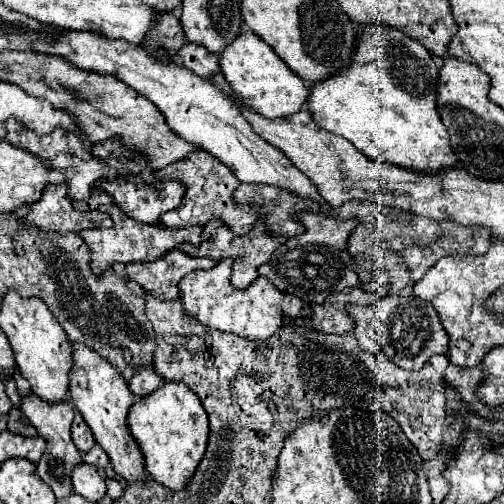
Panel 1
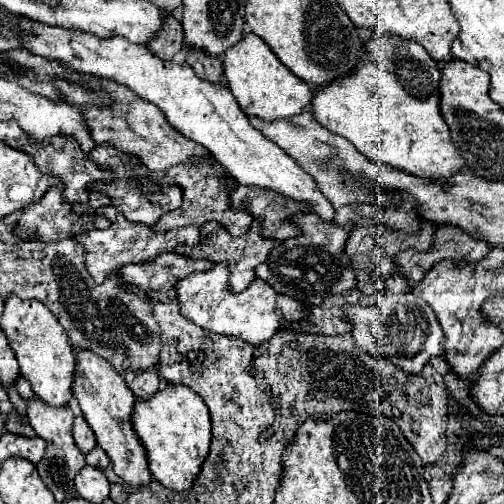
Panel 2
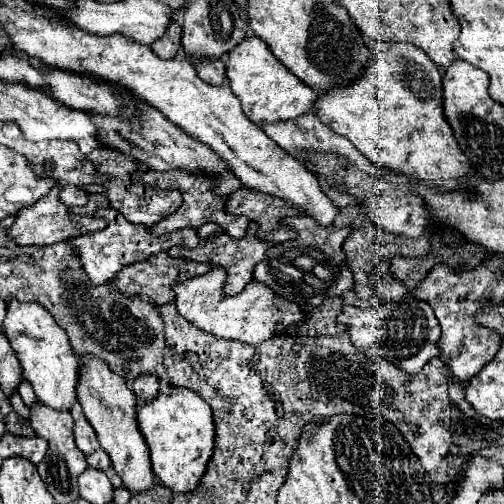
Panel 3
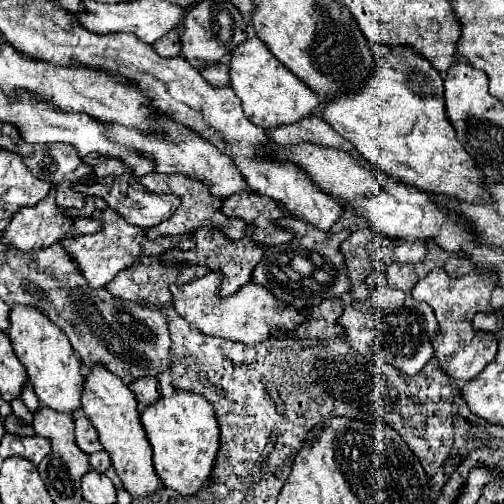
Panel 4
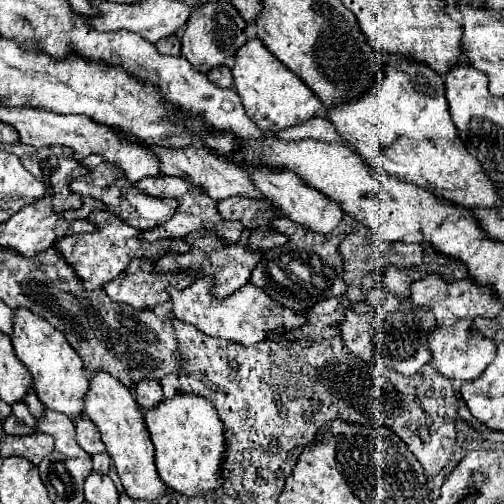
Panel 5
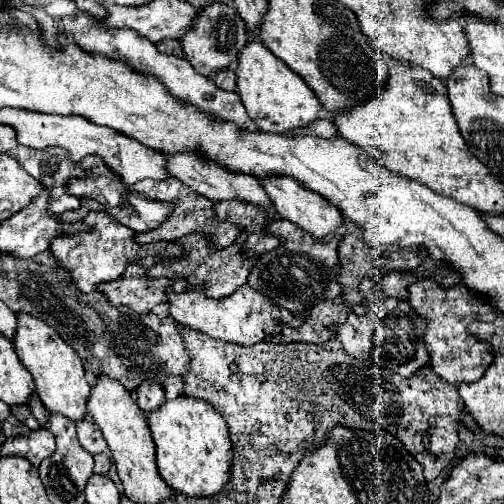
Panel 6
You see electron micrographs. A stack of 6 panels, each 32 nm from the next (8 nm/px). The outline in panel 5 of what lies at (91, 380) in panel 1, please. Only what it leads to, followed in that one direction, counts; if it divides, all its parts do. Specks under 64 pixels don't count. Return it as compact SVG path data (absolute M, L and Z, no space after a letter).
M96 372L90 382L90 390L84 402L86 402L84 412L98 426L126 494L132 500L148 500L148 502L156 502L160 496L164 496L168 492L168 486L160 480L156 472L154 444L150 440L150 432L144 422L144 410L136 404L132 392L124 388L114 376Z

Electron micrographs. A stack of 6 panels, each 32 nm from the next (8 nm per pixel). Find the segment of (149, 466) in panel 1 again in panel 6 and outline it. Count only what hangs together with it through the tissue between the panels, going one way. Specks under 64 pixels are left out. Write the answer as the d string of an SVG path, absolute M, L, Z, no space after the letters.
M178 396L176 400L164 402L162 408L158 408L156 412L150 412L148 424L152 430L154 444L156 444L158 472L172 490L186 494L186 496L214 496L230 482L234 446L228 436L228 424L212 406L208 406L208 402L190 398L190 396Z

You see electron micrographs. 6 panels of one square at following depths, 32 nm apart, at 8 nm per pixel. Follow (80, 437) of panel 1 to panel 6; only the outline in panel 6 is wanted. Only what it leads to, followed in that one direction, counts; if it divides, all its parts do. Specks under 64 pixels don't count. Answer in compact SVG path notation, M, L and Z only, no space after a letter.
M82 420L80 424L76 424L76 428L78 428L78 440L80 440L80 444L90 454L102 454L108 448L100 428L96 424L92 424L90 420Z

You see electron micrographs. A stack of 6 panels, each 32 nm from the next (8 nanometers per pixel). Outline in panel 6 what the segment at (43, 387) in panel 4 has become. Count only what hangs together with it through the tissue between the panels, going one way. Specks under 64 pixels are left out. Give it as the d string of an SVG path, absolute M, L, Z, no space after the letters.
M18 316L18 332L14 338L14 350L20 362L28 368L34 378L36 394L42 404L52 414L62 414L72 422L80 422L86 416L86 402L90 396L90 384L86 382L86 372L80 356L72 346L68 346L48 324L34 316Z

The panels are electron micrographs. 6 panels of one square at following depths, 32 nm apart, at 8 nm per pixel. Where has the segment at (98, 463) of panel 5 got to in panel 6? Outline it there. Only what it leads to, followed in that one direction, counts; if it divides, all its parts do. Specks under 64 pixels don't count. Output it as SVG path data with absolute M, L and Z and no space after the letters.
M108 452L96 454L94 456L94 472L96 474L108 474L108 468L110 468L110 454Z

